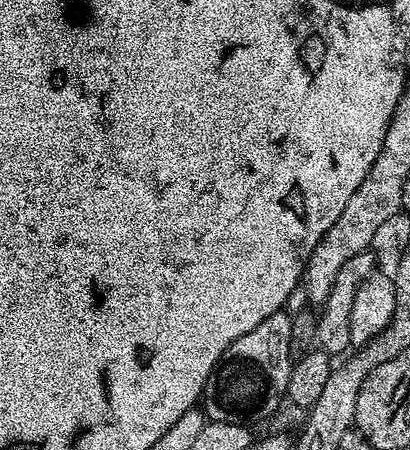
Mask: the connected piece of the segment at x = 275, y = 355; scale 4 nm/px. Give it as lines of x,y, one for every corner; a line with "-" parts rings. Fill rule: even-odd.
278,310
266,317
266,321
254,325
250,333
242,333
238,341
231,343
224,354
223,366
244,366
252,371
213,371
208,378
208,384
204,386
203,398
213,399
216,403
203,404
205,420
248,427
252,423
260,423
263,419
270,418
275,413
276,406
280,399
282,403
288,389
290,323
289,316
283,310

